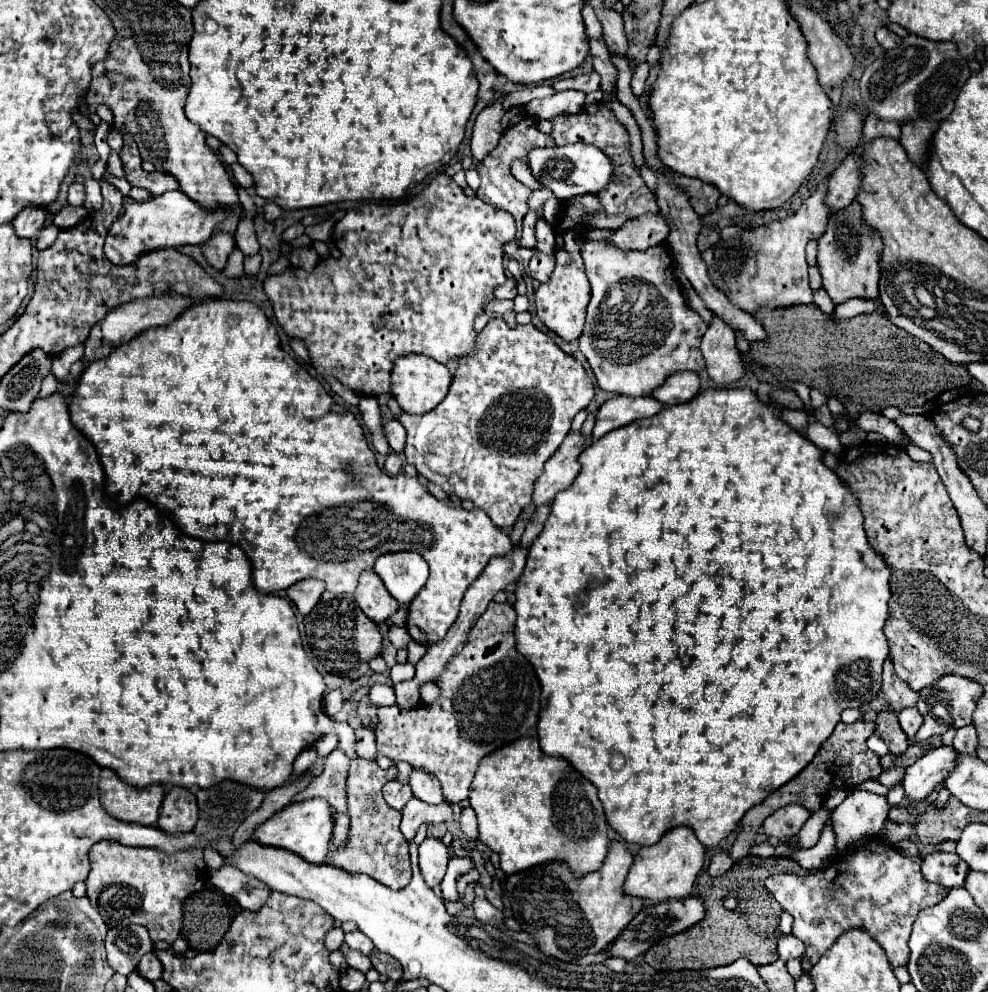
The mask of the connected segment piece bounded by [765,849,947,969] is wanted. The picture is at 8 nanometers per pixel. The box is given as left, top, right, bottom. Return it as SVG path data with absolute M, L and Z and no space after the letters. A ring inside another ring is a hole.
M857 849L851 851L851 871L843 871L843 873L835 873L831 869L823 869L817 873L809 873L805 877L799 875L789 875L789 873L781 873L781 875L771 875L765 881L767 891L777 899L777 903L793 915L793 935L799 937L805 943L805 959L809 959L813 965L821 959L821 955L837 941L837 937L843 931L849 929L863 929L867 931L879 945L881 949L887 953L887 959L891 963L891 967L901 967L909 961L909 935L911 935L911 927L913 921L917 917L919 911L933 907L935 903L941 903L943 897L947 895L945 887L939 887L935 883L925 881L925 877L921 875L921 857L901 857L901 853L871 853L867 849Z

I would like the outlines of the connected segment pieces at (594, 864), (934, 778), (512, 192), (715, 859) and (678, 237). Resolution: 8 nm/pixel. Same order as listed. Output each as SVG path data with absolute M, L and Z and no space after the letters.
M533 737L517 739L515 743L487 755L479 763L477 775L469 789L469 803L477 815L479 841L499 855L499 865L507 875L531 869L539 863L563 861L575 877L583 877L603 865L609 849L609 827L603 805L597 797L597 789L567 761L545 755L539 747L539 741Z
M935 747L911 767L907 767L903 777L905 799L911 803L921 803L927 799L933 789L951 773L955 765L957 751L953 747Z
M523 115L521 123L511 127L507 133L503 133L499 145L481 161L475 165L479 177L481 177L481 187L477 189L477 197L483 199L485 203L493 205L493 207L499 207L507 213L511 213L515 217L515 223L517 223L517 231L521 231L521 223L523 223L523 217L525 213L529 211L527 207L527 199L531 195L531 189L527 189L525 185L521 185L513 175L511 175L511 161L513 159L527 159L527 151L535 149L535 147L551 147L555 145L555 141L551 139L551 135L545 135L541 133L537 127L535 127L535 117L533 115Z
M717 853L711 857L711 863L709 863L709 875L711 877L719 877L723 875L725 871L729 871L733 867L733 859L729 857L729 853Z
M657 173L657 181L659 181L659 187L657 187L657 205L659 205L659 209L661 209L661 215L665 215L669 227L671 227L671 233L669 233L669 237L667 237L667 249L669 249L669 255L673 257L675 265L679 267L679 271L689 279L689 283L693 285L693 289L697 291L697 295L703 299L705 307L707 307L715 317L723 319L723 323L727 323L735 333L741 333L747 343L755 343L755 341L767 339L767 335L765 335L763 327L759 327L757 319L751 317L749 313L741 311L739 307L731 305L729 299L725 297L725 293L719 291L719 289L711 283L711 279L709 279L709 275L707 275L707 267L705 267L705 263L703 263L703 259L701 259L701 255L699 255L699 251L697 251L697 233L699 233L699 229L701 229L701 221L699 221L699 215L691 209L689 197L687 197L683 191L675 189L675 187L669 183L669 177L667 177L667 175Z

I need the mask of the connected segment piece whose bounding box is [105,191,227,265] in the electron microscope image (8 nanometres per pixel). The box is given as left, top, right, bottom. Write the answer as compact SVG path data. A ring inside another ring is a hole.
M167 191L149 201L135 201L131 197L123 199L125 215L117 219L105 239L105 255L115 265L135 263L143 251L157 249L177 249L181 245L199 245L213 235L213 229L227 217L223 211L207 211L187 199L183 191Z

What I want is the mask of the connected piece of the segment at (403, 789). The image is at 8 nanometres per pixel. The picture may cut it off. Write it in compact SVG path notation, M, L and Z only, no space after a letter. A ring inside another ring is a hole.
M393 781L393 783L387 783L383 787L383 797L385 797L389 807L401 811L405 807L405 803L413 797L413 793L411 793L411 789L407 785L403 785L399 781Z

